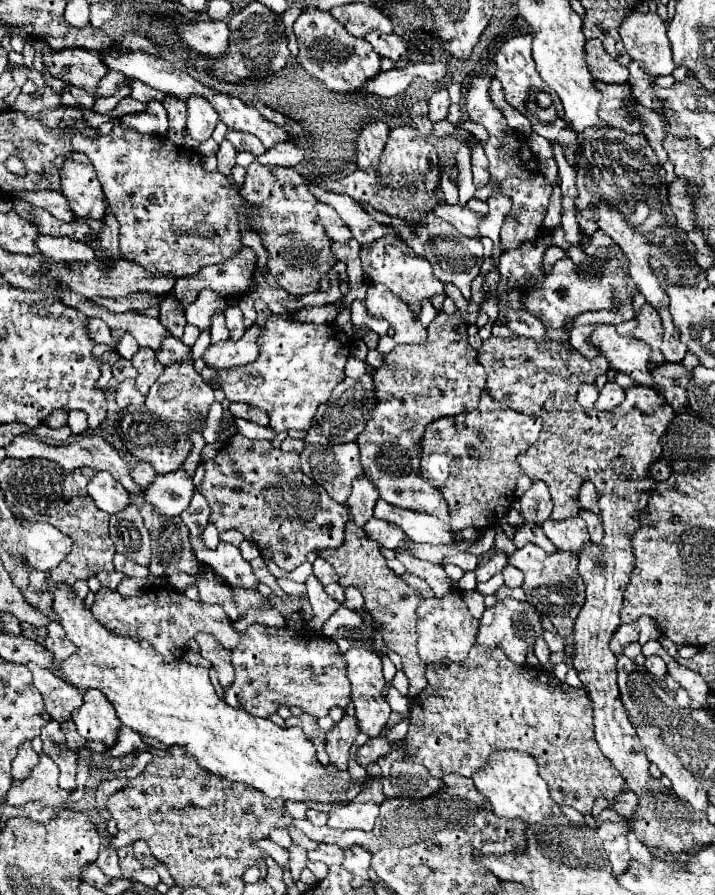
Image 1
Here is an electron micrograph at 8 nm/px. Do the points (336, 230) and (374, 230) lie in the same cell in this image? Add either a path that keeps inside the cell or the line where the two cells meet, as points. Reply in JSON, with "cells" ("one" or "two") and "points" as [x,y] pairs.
{"cells":"two","points":[[317,202],[331,205],[331,208],[334,208],[335,212],[340,216],[340,219],[350,228],[353,238]]}

